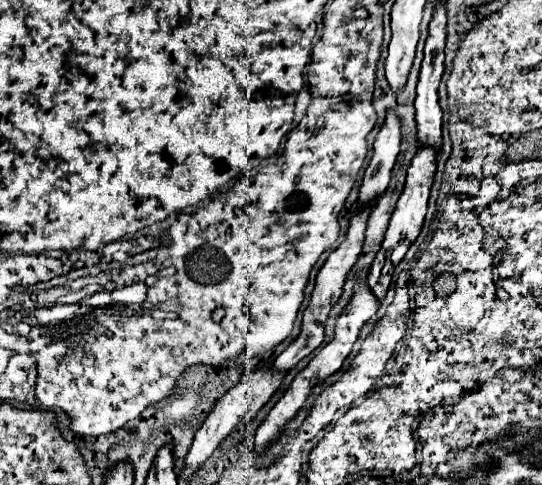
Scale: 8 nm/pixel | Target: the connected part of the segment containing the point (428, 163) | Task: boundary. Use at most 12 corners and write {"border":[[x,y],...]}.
{"border":[[428,145],[408,167],[406,187],[370,267],[384,299],[394,267],[416,241],[426,215],[438,151]]}

